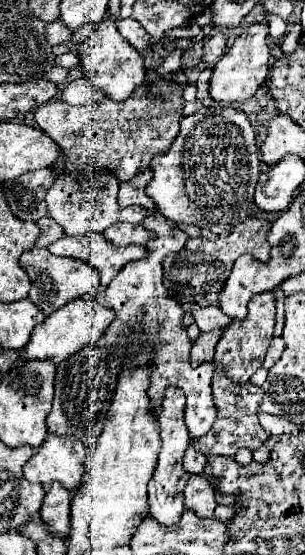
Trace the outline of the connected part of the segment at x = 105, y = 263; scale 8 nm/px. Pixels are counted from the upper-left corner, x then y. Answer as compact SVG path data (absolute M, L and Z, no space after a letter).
M91 232L83 236L63 236L61 240L47 246L47 250L55 256L81 258L89 262L101 276L101 286L105 288L115 274L129 262L141 260L147 256L145 246L129 244L129 246L113 246L105 240L103 234Z

